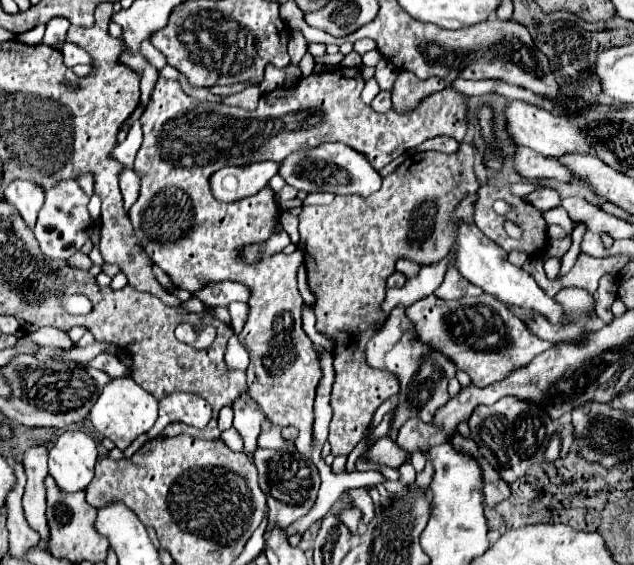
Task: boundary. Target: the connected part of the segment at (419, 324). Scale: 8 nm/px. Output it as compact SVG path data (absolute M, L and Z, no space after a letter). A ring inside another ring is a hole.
M433 294L407 308L407 318L415 324L421 342L447 354L459 370L467 372L475 386L489 386L507 378L513 370L527 366L537 354L555 346L531 334L503 302L491 294L461 300L439 300Z

